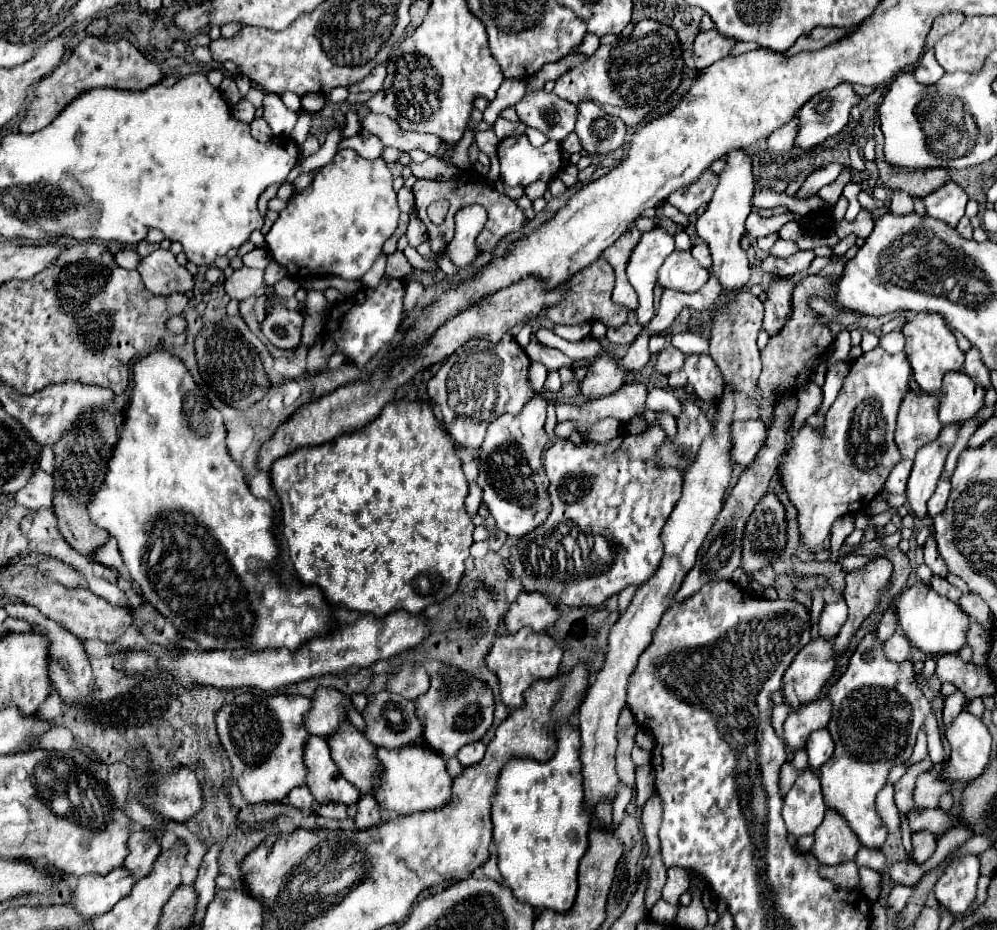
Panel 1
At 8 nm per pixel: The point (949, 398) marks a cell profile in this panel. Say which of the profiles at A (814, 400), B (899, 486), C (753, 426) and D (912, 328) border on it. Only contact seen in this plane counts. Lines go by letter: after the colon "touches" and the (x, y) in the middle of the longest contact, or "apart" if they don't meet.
A: apart
B: apart
C: apart
D: touches (943, 378)

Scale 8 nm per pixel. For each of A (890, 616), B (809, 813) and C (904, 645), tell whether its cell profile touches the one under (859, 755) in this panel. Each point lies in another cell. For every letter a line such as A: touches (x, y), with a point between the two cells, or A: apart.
A: touches (877, 638)
B: touches (821, 790)
C: touches (890, 659)

